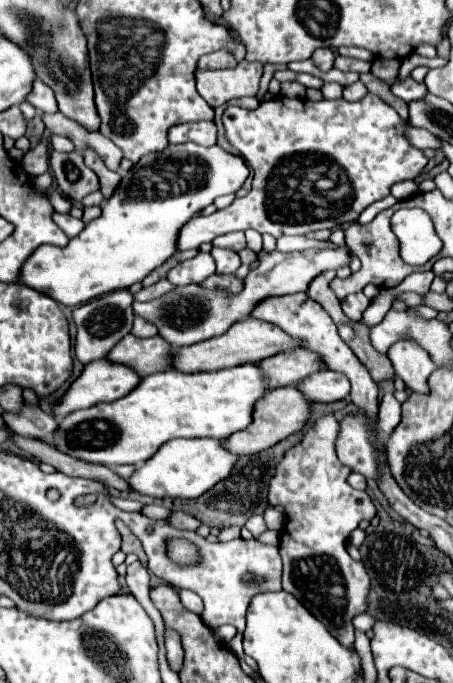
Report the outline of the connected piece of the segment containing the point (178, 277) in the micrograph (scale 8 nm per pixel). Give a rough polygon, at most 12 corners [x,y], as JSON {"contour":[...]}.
{"contour":[[199,252],[167,274],[175,286],[201,284],[215,274],[213,256]]}

